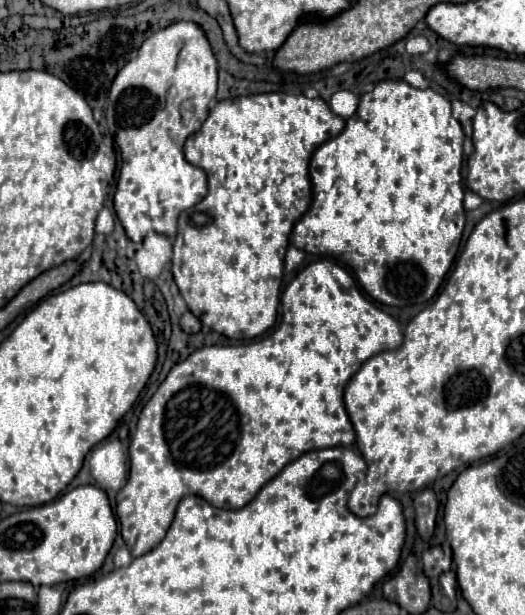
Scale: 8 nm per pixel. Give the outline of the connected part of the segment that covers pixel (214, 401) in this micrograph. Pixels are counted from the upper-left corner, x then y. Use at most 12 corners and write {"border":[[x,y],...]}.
{"border":[[332,261],[282,325],[202,347],[144,405],[134,557],[178,501],[240,509],[356,439],[344,387],[400,325]]}

